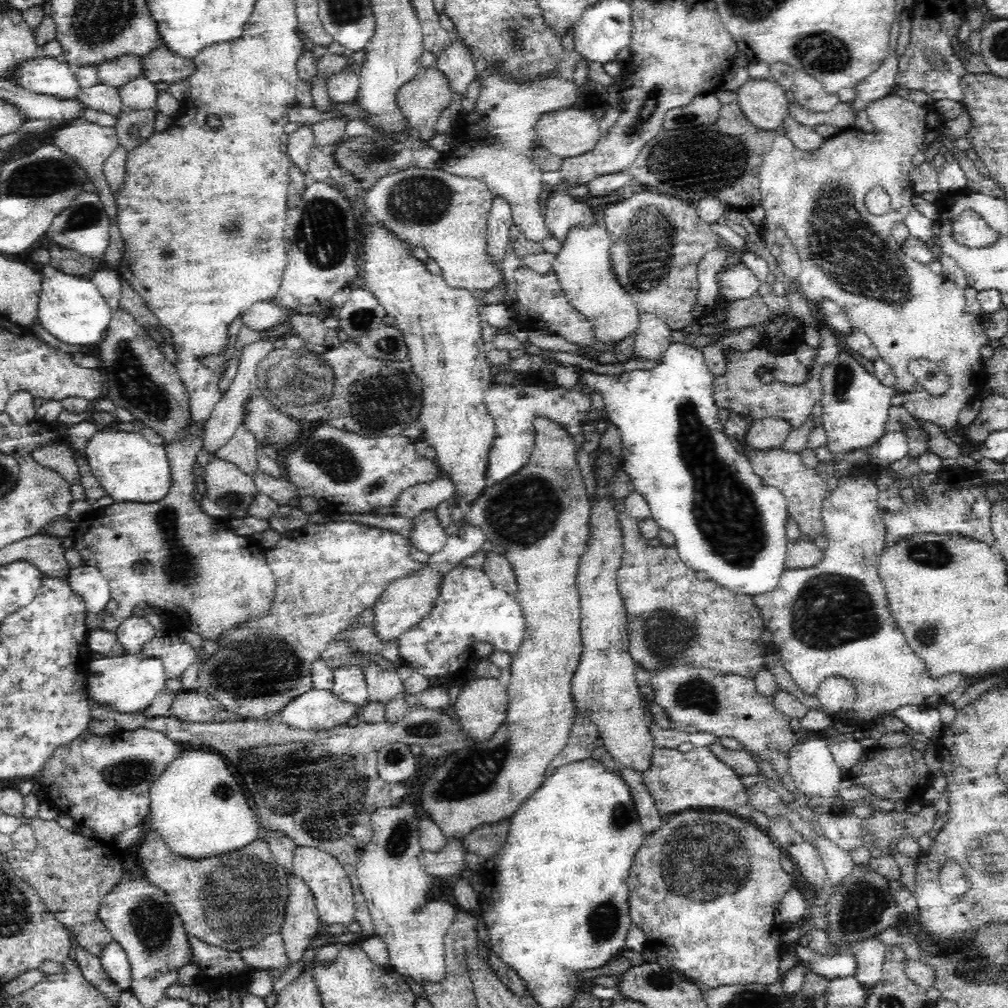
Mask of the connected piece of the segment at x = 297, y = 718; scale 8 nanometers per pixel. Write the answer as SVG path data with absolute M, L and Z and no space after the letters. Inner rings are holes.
M315 689L301 694L292 704L288 704L284 714L276 721L296 727L334 728L359 715L361 708L362 705L348 702L331 690Z

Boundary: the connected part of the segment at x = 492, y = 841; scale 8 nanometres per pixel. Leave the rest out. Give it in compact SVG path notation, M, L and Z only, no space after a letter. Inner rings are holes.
M502 820L490 825L480 826L466 835L466 845L470 852L487 860L493 857L506 842L509 833L508 820Z

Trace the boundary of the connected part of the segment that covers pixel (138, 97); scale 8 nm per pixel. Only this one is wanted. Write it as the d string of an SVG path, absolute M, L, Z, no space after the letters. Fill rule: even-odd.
M142 76L131 79L130 82L119 86L118 95L121 99L121 111L144 110L144 108L156 109L155 84Z

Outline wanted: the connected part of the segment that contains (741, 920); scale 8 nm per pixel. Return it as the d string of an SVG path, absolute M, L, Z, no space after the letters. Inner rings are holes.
M683 810L679 813L672 813L668 820L662 821L662 824L652 832L645 835L642 844L634 855L630 874L627 876L630 889L630 915L632 915L633 924L638 924L646 933L646 948L657 952L657 956L664 956L670 964L670 968L686 975L690 979L696 979L706 985L706 988L712 988L723 984L746 984L749 982L758 982L772 984L781 980L780 977L780 959L785 953L783 943L790 937L783 927L783 920L780 916L780 904L782 898L792 890L794 886L795 875L786 872L780 865L780 856L784 851L780 846L774 843L768 831L758 826L751 819L734 815L726 811L697 811ZM720 896L732 896L732 902L722 902L718 900Z

